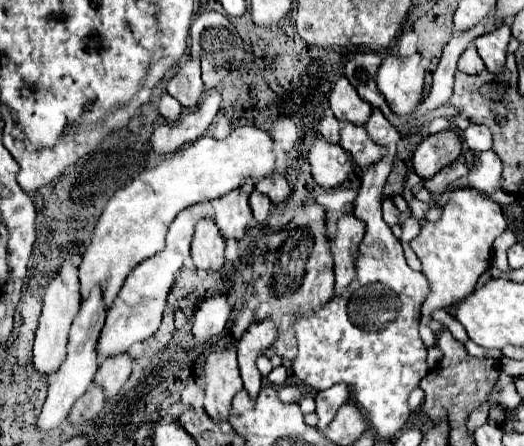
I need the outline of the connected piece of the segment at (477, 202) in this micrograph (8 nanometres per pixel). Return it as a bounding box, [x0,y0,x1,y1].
[409,189,505,319]

